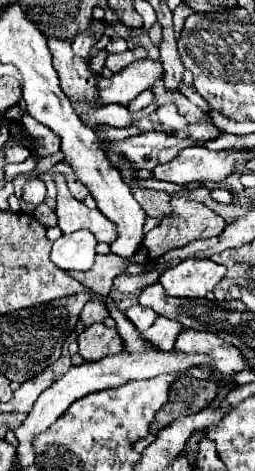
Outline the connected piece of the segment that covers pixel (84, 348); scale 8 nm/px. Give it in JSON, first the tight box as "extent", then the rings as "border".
{"extent":[79,324,123,360],"border":[[[105,324],[87,326],[79,338],[79,354],[85,360],[101,360],[111,354],[123,352],[123,340],[115,328],[107,328]]]}

